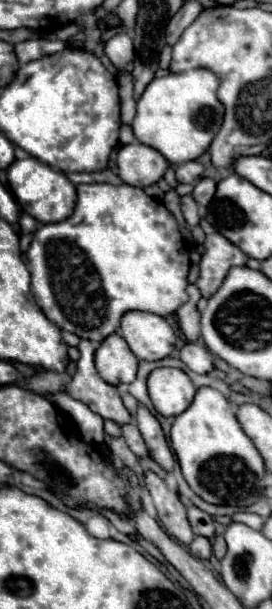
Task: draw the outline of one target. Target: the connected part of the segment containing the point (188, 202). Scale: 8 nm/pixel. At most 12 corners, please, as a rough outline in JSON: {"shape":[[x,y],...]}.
{"shape":[[192,195],[180,199],[180,209],[188,225],[198,225],[198,203]]}

